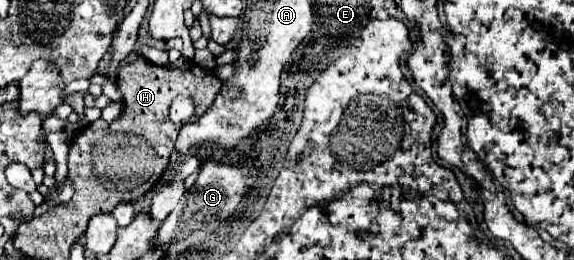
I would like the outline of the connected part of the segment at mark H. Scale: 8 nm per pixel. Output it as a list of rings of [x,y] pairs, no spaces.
[[[137,57],[133,63],[125,65],[119,71],[117,87],[123,93],[123,113],[121,115],[129,115],[129,119],[133,119],[133,123],[137,123],[141,131],[145,131],[145,127],[149,127],[149,119],[153,119],[153,123],[171,123],[169,103],[179,93],[191,95],[195,99],[195,117],[201,117],[205,109],[213,105],[217,91],[221,91],[221,81],[217,79],[213,71],[201,69],[199,65],[193,65],[193,63],[185,63],[183,67],[169,69],[169,67],[157,67],[149,63],[147,59]]]

